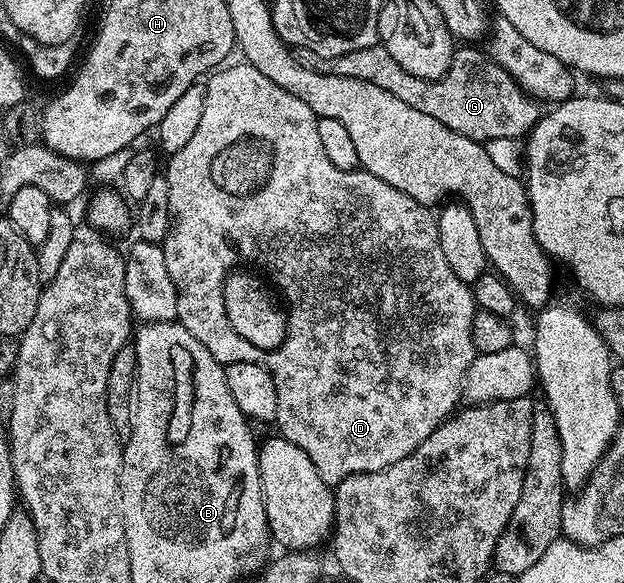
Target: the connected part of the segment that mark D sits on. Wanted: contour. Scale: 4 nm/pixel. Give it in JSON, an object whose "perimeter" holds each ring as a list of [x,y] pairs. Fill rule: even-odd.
{"perimeter":[[[246,63],[238,64],[228,64],[226,67],[220,67],[206,78],[207,94],[205,95],[205,111],[201,111],[201,124],[197,126],[197,131],[193,131],[193,139],[189,139],[189,143],[185,143],[185,147],[181,147],[181,151],[170,154],[168,161],[171,162],[168,165],[166,162],[165,165],[165,176],[169,187],[171,226],[167,232],[167,238],[161,244],[165,255],[165,267],[169,270],[169,279],[173,279],[173,287],[177,291],[177,321],[178,324],[185,327],[185,331],[189,331],[189,335],[193,335],[193,339],[197,339],[197,343],[201,343],[201,347],[205,347],[205,351],[209,351],[209,355],[213,355],[213,359],[217,359],[219,365],[226,367],[233,363],[248,361],[267,368],[269,375],[273,375],[273,383],[277,387],[277,415],[274,424],[279,425],[279,429],[277,429],[278,436],[289,439],[289,443],[301,447],[301,451],[305,451],[305,455],[309,455],[309,459],[313,459],[313,467],[317,467],[321,479],[325,479],[327,485],[334,487],[341,484],[345,477],[354,473],[381,471],[389,468],[393,463],[405,459],[414,449],[421,447],[421,443],[425,443],[425,439],[429,439],[429,435],[433,435],[433,431],[437,426],[443,424],[456,412],[457,406],[460,404],[458,401],[461,401],[463,380],[467,377],[467,368],[473,363],[473,359],[477,355],[473,347],[473,335],[471,334],[473,315],[477,308],[475,295],[472,286],[466,285],[461,279],[457,279],[457,275],[453,275],[449,263],[445,263],[445,255],[441,252],[441,243],[439,242],[439,223],[436,214],[428,206],[417,203],[417,199],[405,195],[405,191],[397,191],[397,187],[389,187],[389,183],[385,183],[385,179],[377,179],[377,175],[372,173],[366,171],[356,171],[354,173],[337,171],[337,167],[333,167],[333,163],[329,163],[325,150],[321,148],[321,139],[317,136],[319,118],[315,116],[315,112],[305,103],[301,103],[301,99],[297,99],[297,95],[289,95],[289,91],[277,87],[277,83],[273,83],[273,79],[265,79],[265,75],[261,75],[261,71],[257,71],[257,67]],[[238,261],[256,261],[257,264],[264,265],[271,272],[272,279],[283,288],[283,293],[287,296],[288,303],[291,304],[291,309],[286,310],[287,338],[277,349],[265,350],[261,347],[253,347],[253,343],[249,343],[241,335],[237,335],[233,323],[229,323],[229,315],[225,311],[225,303],[223,302],[223,283],[227,280],[228,273],[238,266],[235,265]]]}

